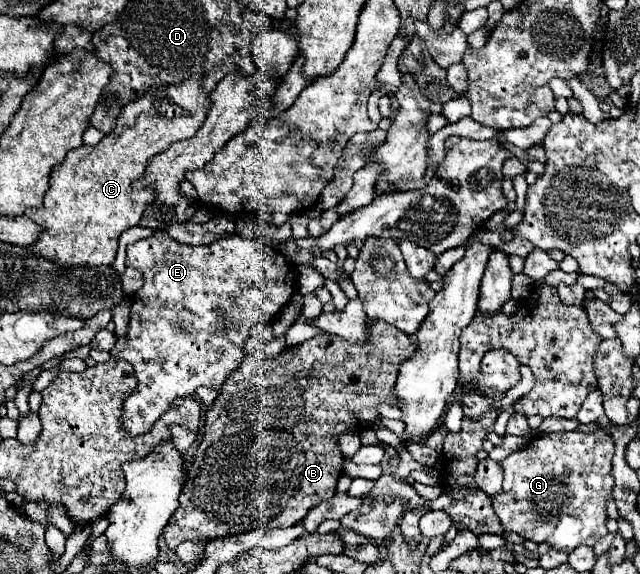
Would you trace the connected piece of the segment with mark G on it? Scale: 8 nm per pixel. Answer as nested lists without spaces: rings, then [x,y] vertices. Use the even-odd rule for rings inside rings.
[[[603,429],[587,435],[563,431],[533,437],[525,449],[513,451],[501,461],[505,469],[503,491],[491,501],[503,527],[535,543],[547,541],[565,553],[577,545],[595,545],[607,535],[605,503],[613,491],[613,451],[611,435]]]

